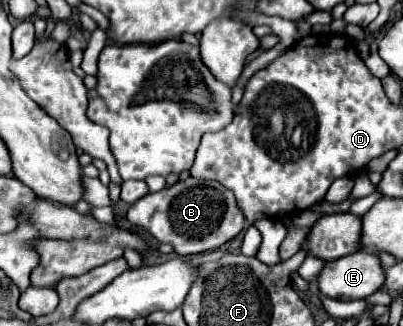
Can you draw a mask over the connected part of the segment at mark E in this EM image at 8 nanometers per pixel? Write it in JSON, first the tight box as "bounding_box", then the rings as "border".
{"bounding_box":[317,249,385,299],"border":[[[361,249],[327,263],[317,283],[333,299],[365,299],[383,287],[385,269],[379,255]]]}

